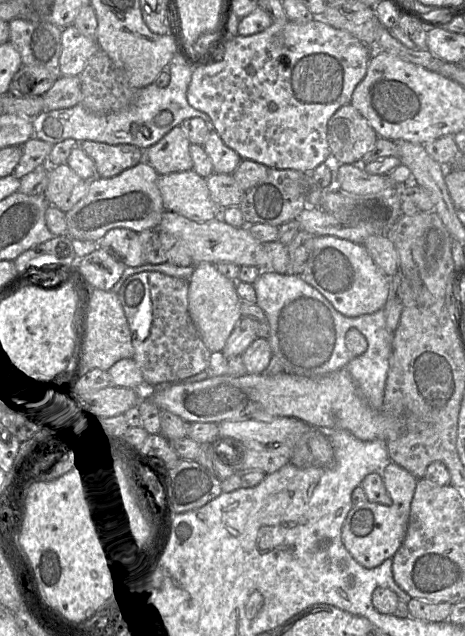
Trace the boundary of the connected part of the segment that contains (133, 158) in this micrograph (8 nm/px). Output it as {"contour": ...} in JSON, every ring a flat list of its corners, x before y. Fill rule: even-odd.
{"contour":[[86,140,80,146,93,159,96,177,114,177,145,159,145,152,132,144,109,145]]}

